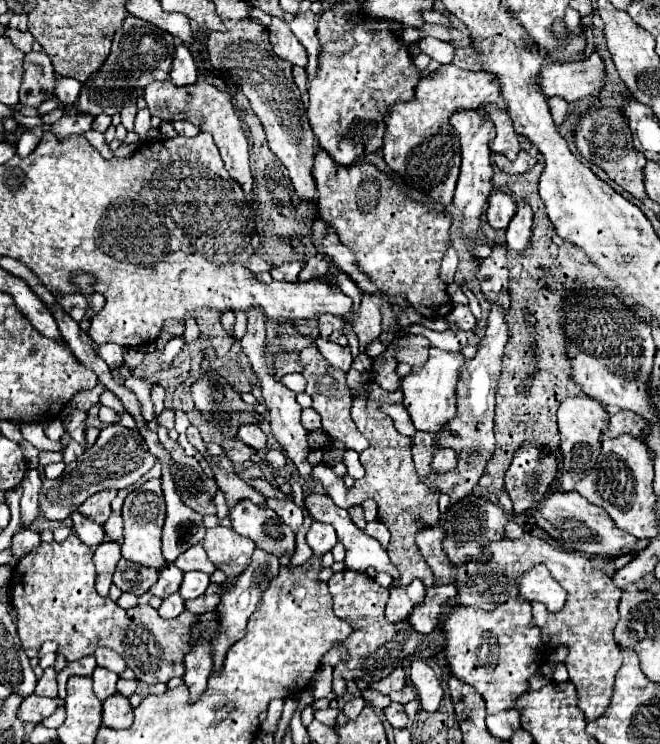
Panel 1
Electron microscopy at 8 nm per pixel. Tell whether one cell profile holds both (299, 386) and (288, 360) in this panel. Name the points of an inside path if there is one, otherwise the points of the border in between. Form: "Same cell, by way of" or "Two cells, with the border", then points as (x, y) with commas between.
Two cells, with the border (281, 381), (282, 377), (285, 377), (285, 375), (287, 374), (302, 373)

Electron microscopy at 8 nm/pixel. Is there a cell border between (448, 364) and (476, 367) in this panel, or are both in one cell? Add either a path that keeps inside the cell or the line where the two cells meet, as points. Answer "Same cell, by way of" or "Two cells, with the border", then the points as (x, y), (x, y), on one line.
Two cells, with the border (418, 431), (440, 432), (444, 427), (448, 427), (451, 420), (455, 418), (456, 385), (459, 370), (466, 360)

